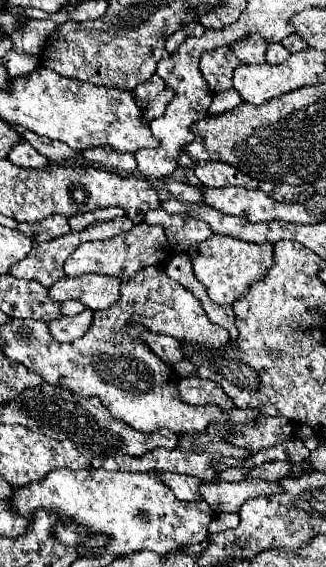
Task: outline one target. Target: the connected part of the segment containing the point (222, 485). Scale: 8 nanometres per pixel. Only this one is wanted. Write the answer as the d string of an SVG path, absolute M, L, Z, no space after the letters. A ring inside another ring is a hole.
M245 478L241 482L203 482L199 486L199 494L207 504L211 506L213 512L233 512L237 514L241 504L249 498L257 496L273 496L279 494L281 486L279 482L265 482L265 480L253 480Z

